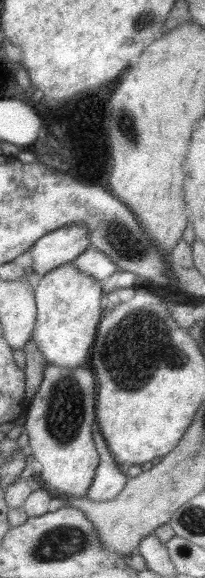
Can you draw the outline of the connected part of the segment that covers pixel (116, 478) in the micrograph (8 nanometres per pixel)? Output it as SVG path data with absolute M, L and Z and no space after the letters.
M97 422L93 427L93 436L100 452L100 463L96 468L92 485L87 489L86 497L89 500L105 502L113 500L123 490L129 476L121 471L120 464L111 459L111 452Z

